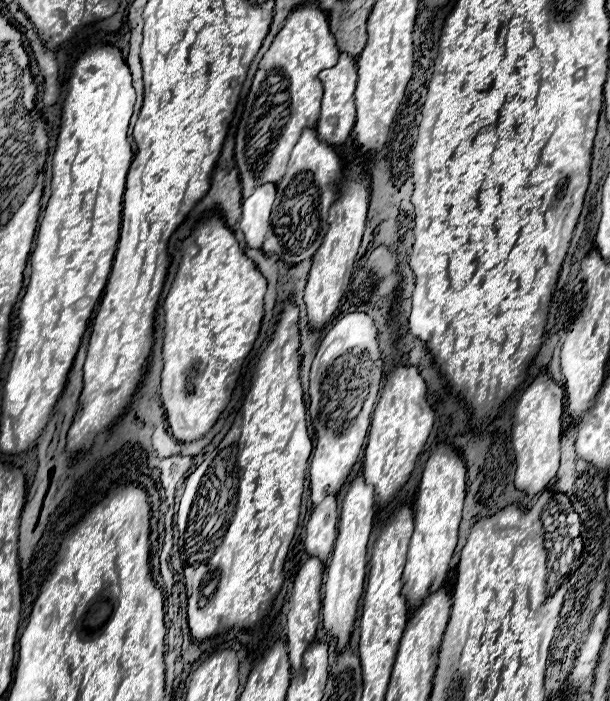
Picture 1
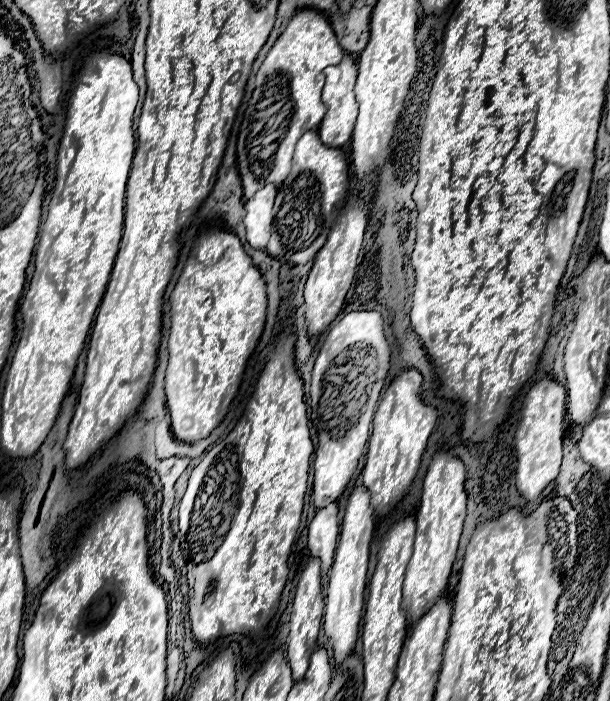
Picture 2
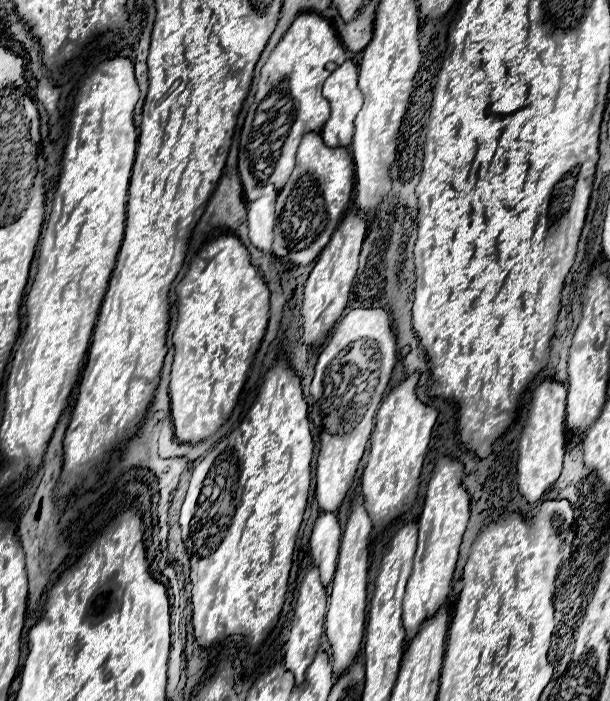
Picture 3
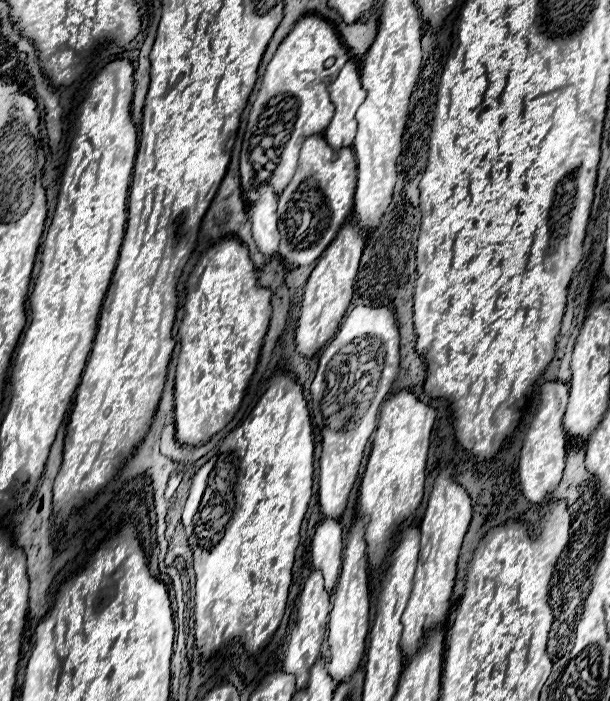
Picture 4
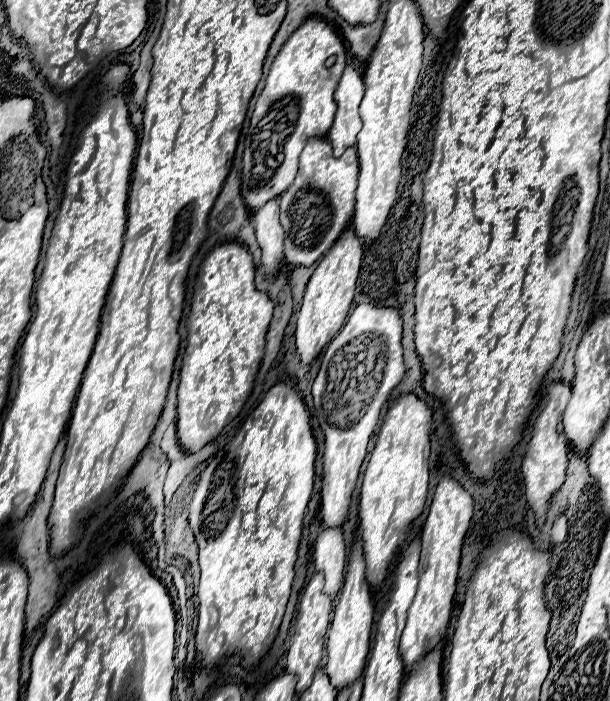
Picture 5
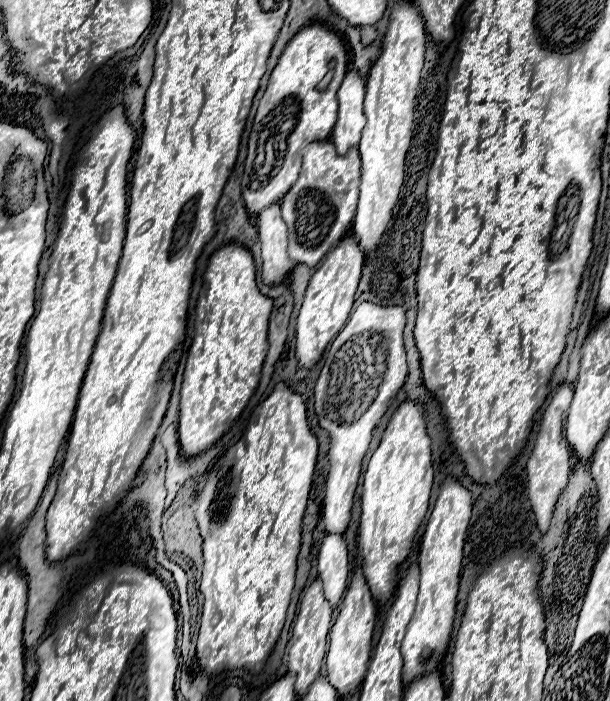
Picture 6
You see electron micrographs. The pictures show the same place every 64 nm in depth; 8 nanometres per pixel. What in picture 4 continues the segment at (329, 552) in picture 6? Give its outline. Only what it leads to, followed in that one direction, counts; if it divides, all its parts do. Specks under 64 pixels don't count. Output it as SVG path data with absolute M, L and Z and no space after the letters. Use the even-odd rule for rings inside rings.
M322 518L316 526L312 538L312 564L322 570L326 580L326 590L332 592L336 586L336 576L340 576L340 556L342 556L342 528L334 518Z

